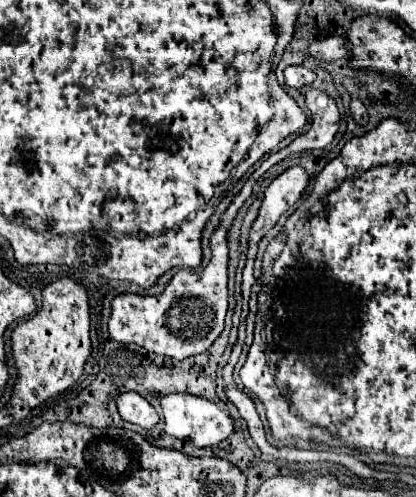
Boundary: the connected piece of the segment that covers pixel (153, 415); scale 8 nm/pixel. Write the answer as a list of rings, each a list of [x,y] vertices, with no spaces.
[[[128,391],[116,397],[116,407],[122,415],[124,421],[136,423],[144,429],[152,429],[158,423],[158,413],[156,409],[136,391]]]

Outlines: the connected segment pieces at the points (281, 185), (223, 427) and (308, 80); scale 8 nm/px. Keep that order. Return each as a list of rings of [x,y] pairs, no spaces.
[[[290,167],[284,173],[280,173],[270,187],[266,189],[258,219],[252,225],[250,231],[250,243],[248,243],[248,261],[244,267],[244,279],[242,279],[242,293],[250,295],[250,289],[254,285],[254,259],[256,259],[256,249],[260,239],[278,223],[280,215],[284,211],[288,211],[288,207],[292,207],[302,191],[308,185],[308,173],[304,171],[304,167]]]
[[[172,393],[160,399],[164,411],[164,431],[176,439],[190,439],[196,447],[210,447],[226,439],[234,431],[234,419],[204,397],[188,393]]]
[[[292,65],[292,67],[284,69],[284,77],[286,77],[286,85],[288,87],[300,89],[300,87],[312,85],[314,79],[316,79],[316,73],[306,69],[306,67],[302,67],[302,65]]]

